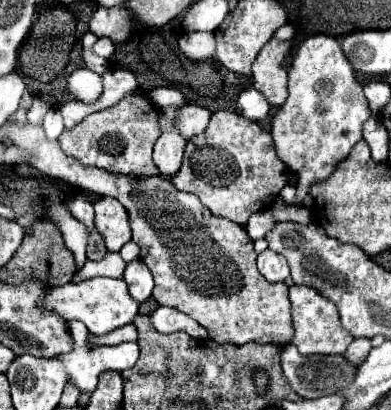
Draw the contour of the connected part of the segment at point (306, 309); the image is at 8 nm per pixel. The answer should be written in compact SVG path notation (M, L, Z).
M292 285L290 287L290 303L292 303L292 321L294 321L294 339L292 343L298 347L302 355L340 355L348 349L348 345L354 341L354 337L342 327L336 305L318 295L316 289L308 285Z

